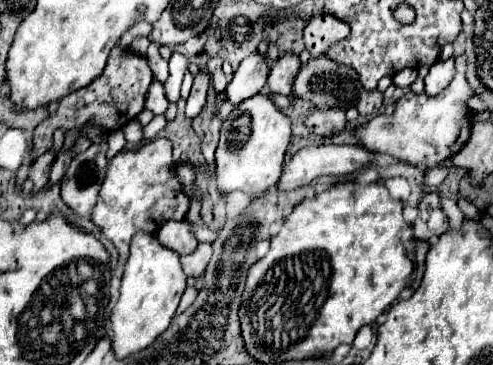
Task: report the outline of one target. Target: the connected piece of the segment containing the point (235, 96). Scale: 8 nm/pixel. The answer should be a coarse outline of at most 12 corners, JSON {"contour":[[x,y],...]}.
{"contour":[[268,56],[244,58],[226,88],[232,106],[258,94],[270,72]]}

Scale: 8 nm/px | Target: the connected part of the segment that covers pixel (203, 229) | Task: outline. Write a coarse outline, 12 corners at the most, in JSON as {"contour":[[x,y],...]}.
{"contour":[[192,226],[200,242],[212,242],[218,232],[208,226]]}

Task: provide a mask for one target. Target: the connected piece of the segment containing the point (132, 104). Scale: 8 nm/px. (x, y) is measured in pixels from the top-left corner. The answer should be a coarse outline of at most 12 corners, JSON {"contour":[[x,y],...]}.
{"contour":[[116,46],[102,76],[64,96],[34,130],[34,158],[56,128],[126,126],[152,82],[146,58]]}

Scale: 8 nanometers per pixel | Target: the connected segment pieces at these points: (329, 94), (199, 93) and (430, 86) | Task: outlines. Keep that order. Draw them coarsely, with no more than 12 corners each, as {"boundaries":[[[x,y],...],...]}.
{"boundaries":[[[328,56],[302,64],[292,92],[326,108],[376,116],[382,92]],[[194,76],[186,100],[186,116],[194,118],[206,104],[210,76]],[[454,58],[436,62],[424,78],[426,94],[440,94],[454,78]]]}

